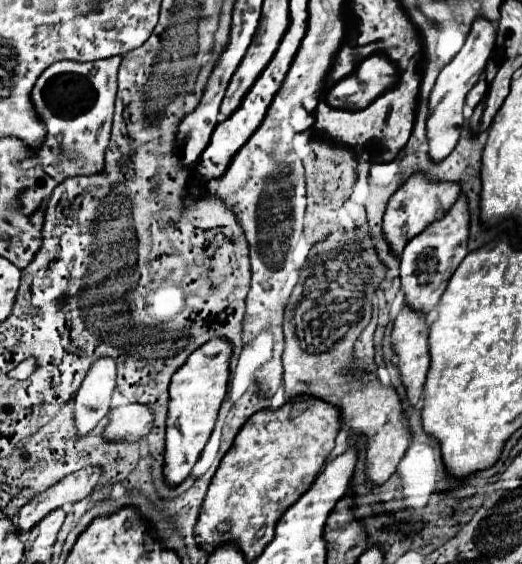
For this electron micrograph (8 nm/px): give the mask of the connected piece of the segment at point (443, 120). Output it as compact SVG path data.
M477 16L473 22L473 28L467 36L467 42L459 50L459 54L441 70L435 88L431 92L431 112L429 112L429 122L427 122L427 138L429 138L429 156L435 160L443 160L453 146L459 140L459 134L463 130L463 106L469 90L475 86L479 76L485 72L485 66L491 58L493 46L497 38L497 24Z

